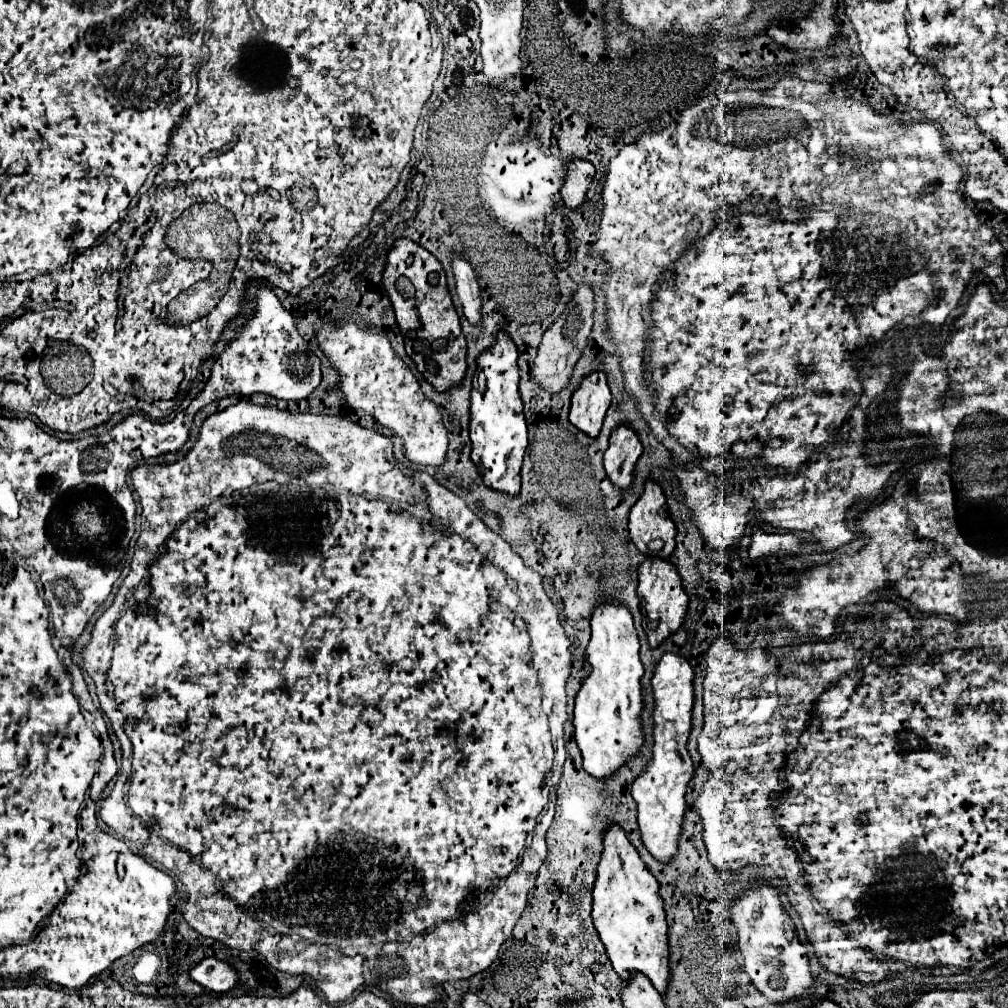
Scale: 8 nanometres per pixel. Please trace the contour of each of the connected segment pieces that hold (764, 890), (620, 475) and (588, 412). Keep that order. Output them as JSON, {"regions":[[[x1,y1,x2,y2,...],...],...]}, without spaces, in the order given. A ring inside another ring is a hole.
{"regions":[[[750,887,732,903,730,911,732,925,738,929,738,947,744,957,744,971,750,975,754,987,770,999,770,1003,786,1003,814,993,814,979,808,967,808,955,804,945,798,941,796,927,778,899,778,889,774,887],[782,971,786,975,784,989,772,989,770,977]],[[618,427,610,437,610,447,604,453,604,469,608,471,608,479,620,491,632,487,634,481,634,467,638,457,642,455,642,445,638,435,628,427]],[[590,373,584,377,580,389,572,395,570,421,588,437,600,435,604,415,612,403,612,395,604,373]]]}

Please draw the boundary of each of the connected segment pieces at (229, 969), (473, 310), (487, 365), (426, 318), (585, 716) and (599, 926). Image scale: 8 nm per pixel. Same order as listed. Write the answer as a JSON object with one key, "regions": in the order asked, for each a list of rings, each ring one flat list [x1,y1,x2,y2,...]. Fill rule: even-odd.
{"regions":[[[214,957,200,961,190,971,190,977,212,993,226,993,226,991,234,989,236,983,238,983,236,969,228,963,224,963,224,961,214,959]],[[458,255,452,257,452,267,454,267,456,291,458,291,458,299,464,307,464,315,472,325,482,327,482,295,480,295,480,287,476,283,476,275,474,275,470,263,466,263]],[[498,333,496,345,482,353,478,359,480,371,486,375,488,387,484,393,478,391,478,381,474,381,472,389,472,409,470,409,470,439,472,439,472,461,482,475,486,487,492,487,506,495,520,493,520,467,522,457,526,451,526,419,524,419,524,405,518,393,518,351,514,341]],[[398,239,396,245,388,251,388,265,384,269,384,287,394,305,396,321,404,335,406,351,408,351,410,359,416,363,416,369,424,375,426,381,430,381,430,385,436,391,448,391,452,387,460,387,464,381,466,369,468,369,466,339,462,335,460,319,452,305,452,297,446,289,448,287,446,275,444,275,442,265,438,263,438,259,432,253,428,253,426,249,422,249,418,243,410,241,410,239],[400,277,406,277,414,285,414,297,408,299,398,291,396,281],[426,357,430,357,438,363,436,373,428,373]],[[604,603,594,609,592,637,586,649,592,673,584,679,574,707,574,735,582,751,584,771,600,781,608,781,628,765,642,749,642,685,644,667,640,663,640,643,632,625,632,615,618,603]],[[612,825,604,835,604,851,598,863,598,879,594,887,594,925,606,945,614,971,628,981,632,973,642,973,662,995,670,983,668,967,668,925,664,905,658,893,658,881,640,859,626,833]]]}

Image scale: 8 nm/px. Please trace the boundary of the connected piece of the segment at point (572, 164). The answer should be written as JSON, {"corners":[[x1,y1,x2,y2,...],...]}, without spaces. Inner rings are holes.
{"corners":[[572,159,566,165,566,177,564,185,560,189,560,195,568,207,580,207,586,201,586,191,592,183,594,167,592,163,584,159]]}

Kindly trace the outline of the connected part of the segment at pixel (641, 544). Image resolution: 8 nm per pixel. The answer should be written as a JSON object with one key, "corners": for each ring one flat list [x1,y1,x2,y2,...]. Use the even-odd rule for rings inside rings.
{"corners":[[654,481,646,483,642,497,632,507,628,527,630,527,630,537,632,537,634,545,640,549,640,553,644,557,652,557,652,553,648,549,648,541,656,539,656,537,662,537,666,541,664,549,658,551,656,557,660,557,660,559,672,557,674,547,676,547,676,543,674,543,676,527,674,527,674,521,670,519,670,513,666,507,666,497]]}

